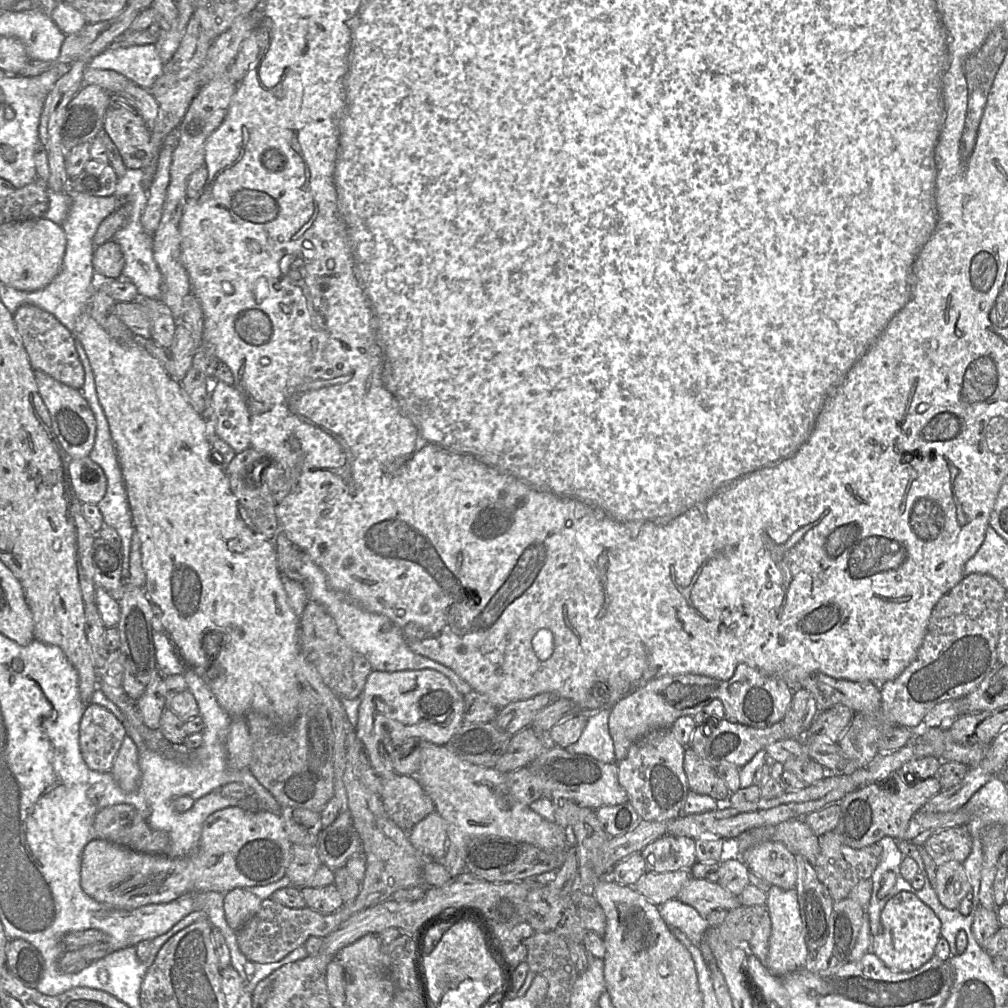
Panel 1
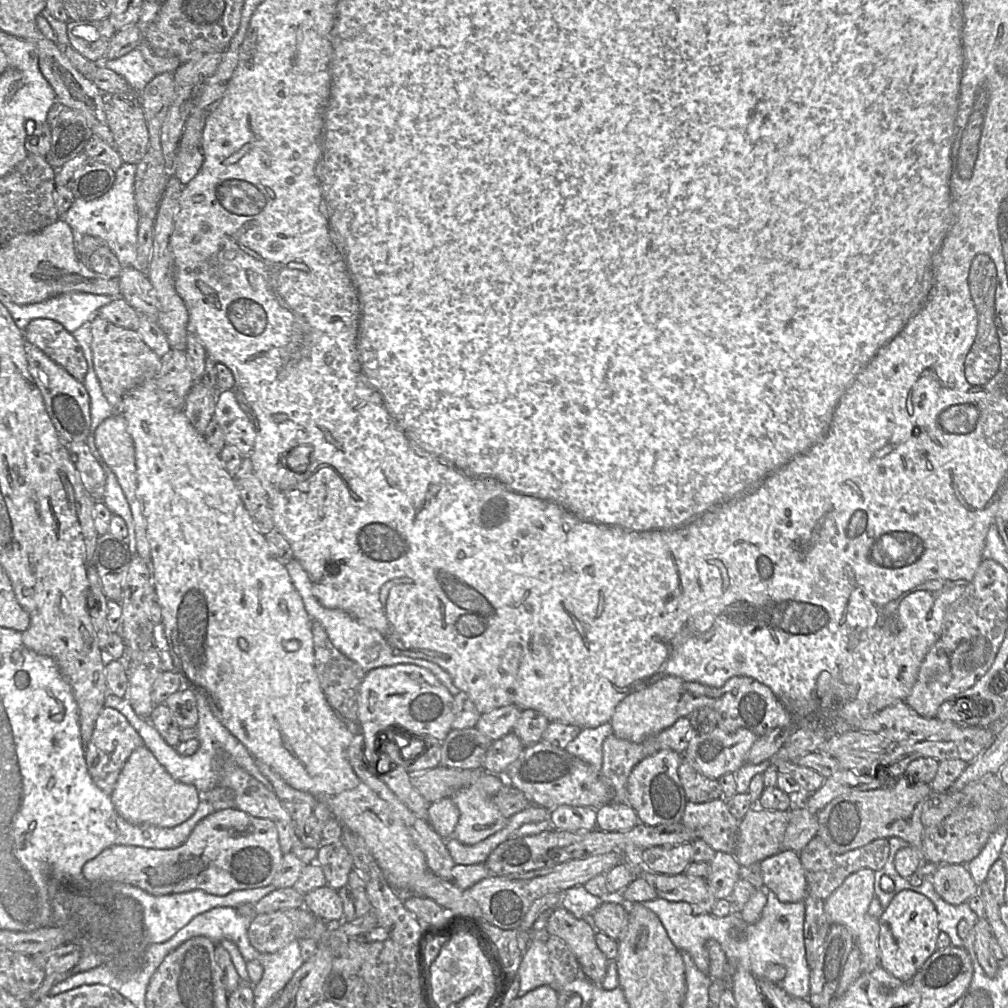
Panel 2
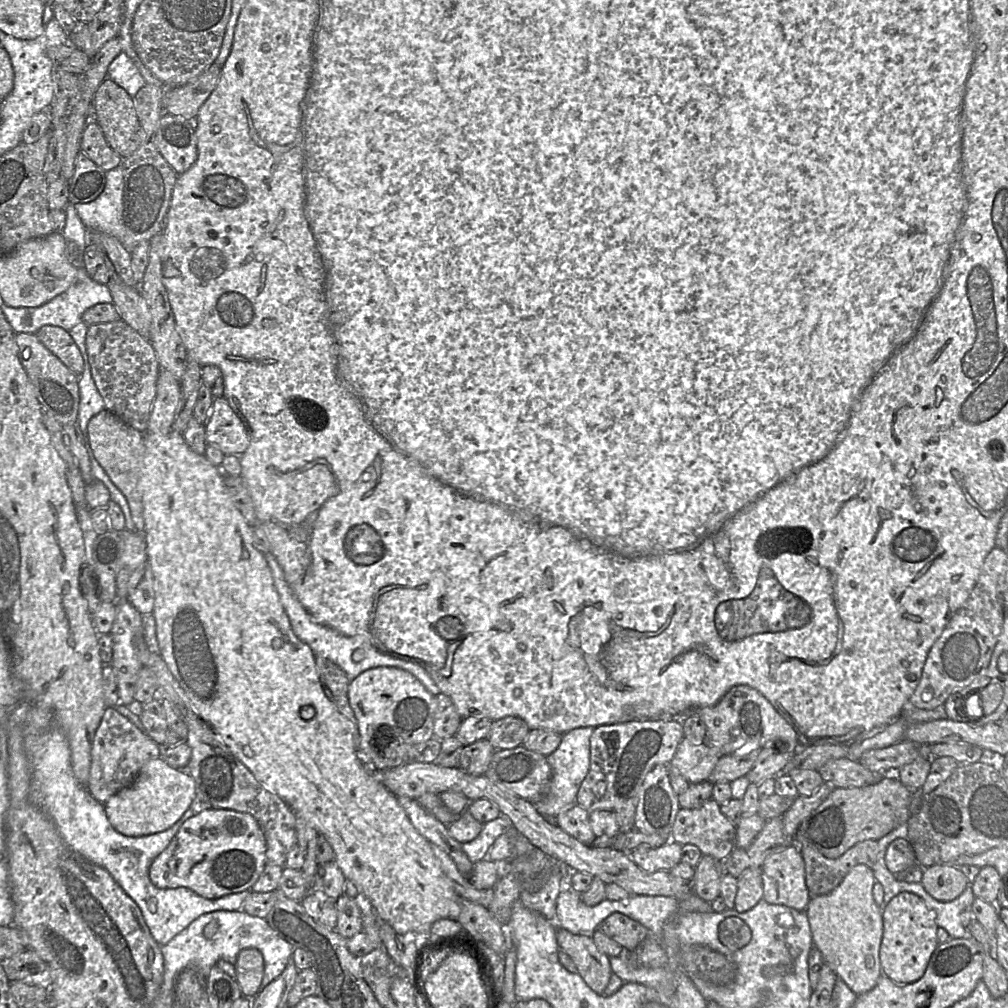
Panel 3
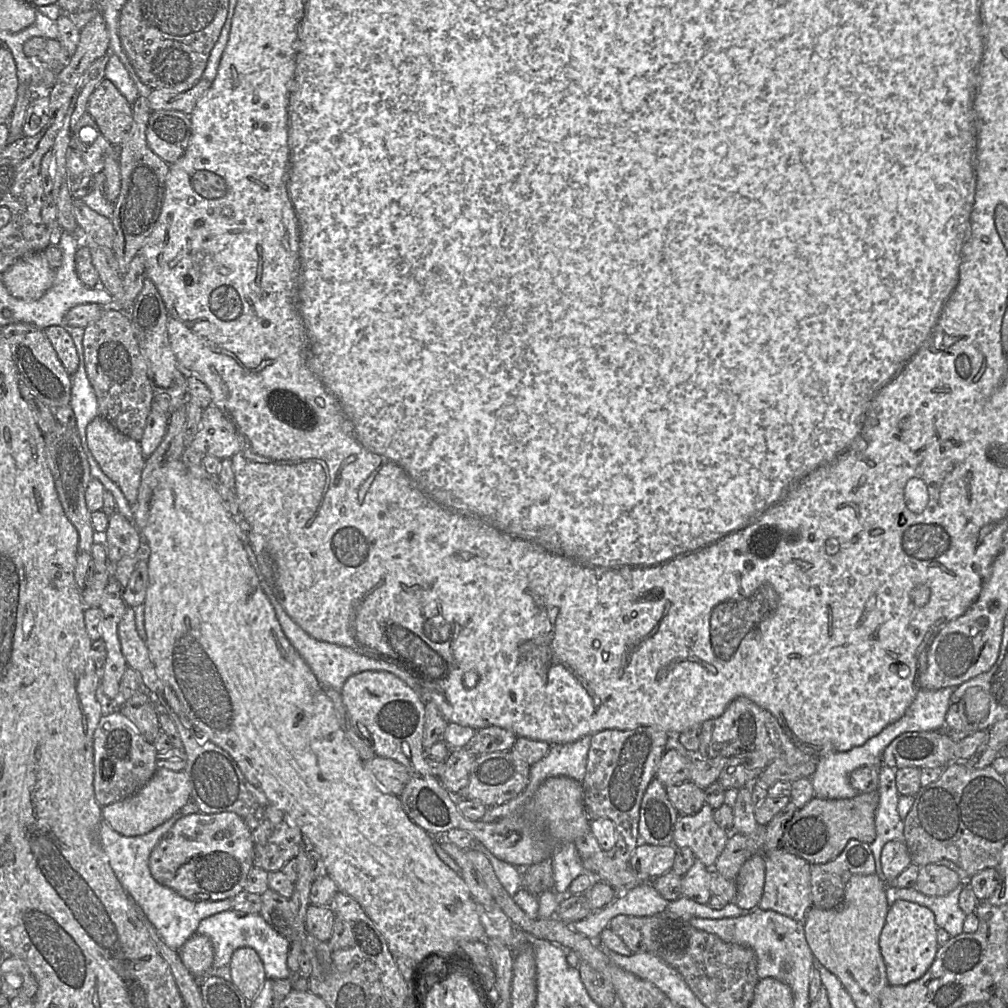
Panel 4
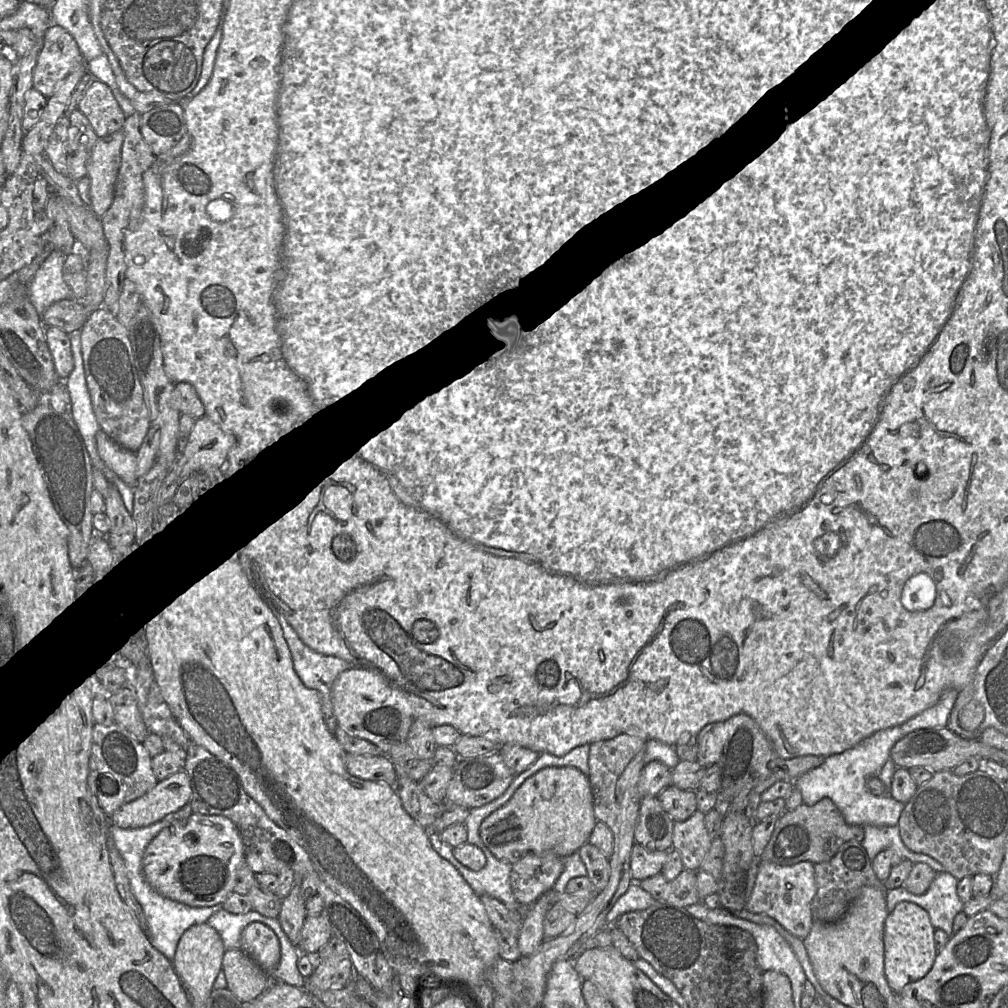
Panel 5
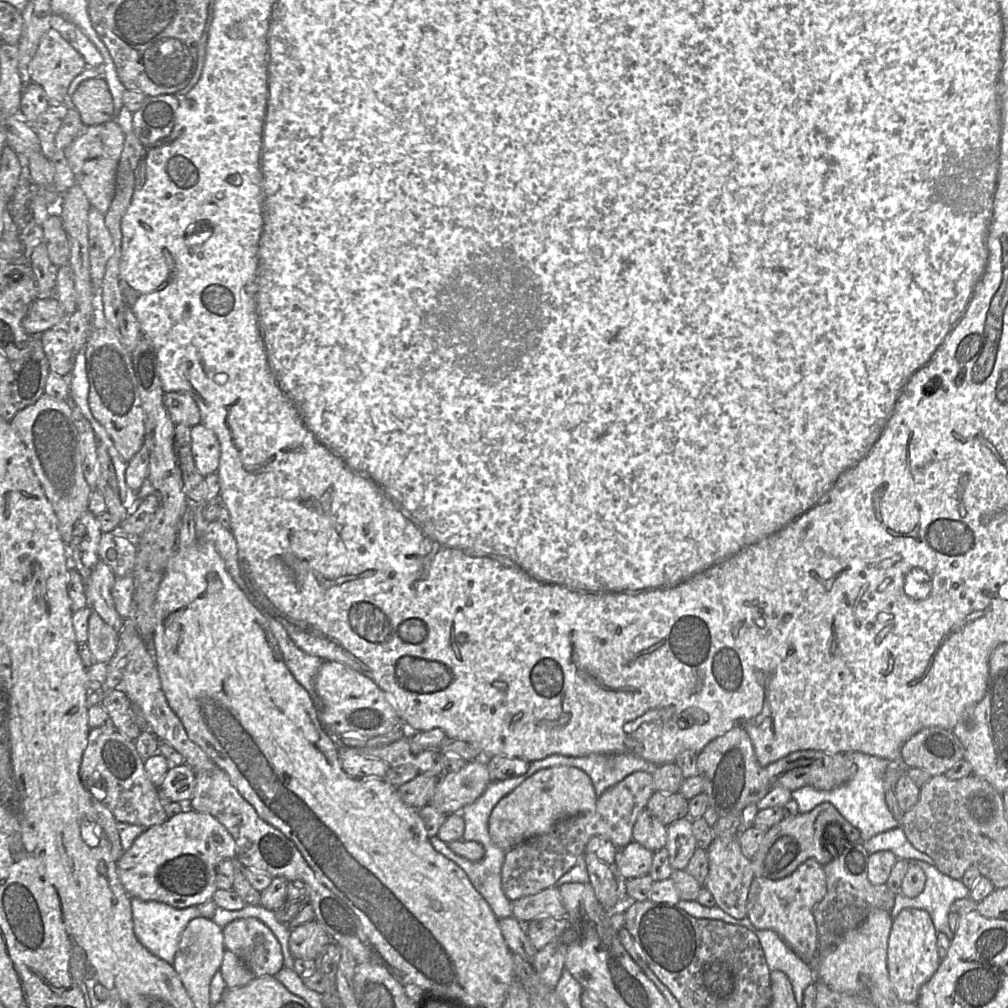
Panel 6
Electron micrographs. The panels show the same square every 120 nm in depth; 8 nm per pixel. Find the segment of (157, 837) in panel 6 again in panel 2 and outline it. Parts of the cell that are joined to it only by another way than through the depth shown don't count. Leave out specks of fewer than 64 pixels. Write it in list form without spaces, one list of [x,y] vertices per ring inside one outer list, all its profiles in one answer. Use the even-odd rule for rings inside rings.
[[[233,808],[217,810],[206,816],[185,843],[175,849],[129,845],[108,847],[84,865],[83,875],[91,884],[126,883],[155,896],[192,890],[225,896],[235,890],[270,885],[283,856],[274,822]]]

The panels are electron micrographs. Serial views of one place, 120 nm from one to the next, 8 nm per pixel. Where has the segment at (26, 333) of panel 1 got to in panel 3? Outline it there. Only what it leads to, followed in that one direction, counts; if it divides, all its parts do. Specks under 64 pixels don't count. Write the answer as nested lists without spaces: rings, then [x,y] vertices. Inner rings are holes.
[[[45,325],[37,331],[36,336],[73,373],[79,376],[83,372],[81,352],[68,331],[58,326]]]

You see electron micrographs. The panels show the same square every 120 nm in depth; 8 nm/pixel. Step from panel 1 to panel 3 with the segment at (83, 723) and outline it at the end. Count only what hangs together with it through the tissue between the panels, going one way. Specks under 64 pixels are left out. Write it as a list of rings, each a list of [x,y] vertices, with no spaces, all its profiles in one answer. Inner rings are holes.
[[[107,707],[93,738],[90,775],[86,785],[89,792],[97,801],[105,804],[114,794],[130,786],[148,761],[160,758],[162,748],[144,730],[137,728],[113,708]]]

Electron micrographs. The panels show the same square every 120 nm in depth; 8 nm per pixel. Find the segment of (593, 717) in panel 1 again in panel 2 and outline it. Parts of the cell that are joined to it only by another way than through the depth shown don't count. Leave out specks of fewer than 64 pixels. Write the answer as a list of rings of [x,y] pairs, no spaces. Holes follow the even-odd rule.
[[[610,722],[597,727],[582,729],[578,736],[564,749],[600,771],[603,756],[602,744],[612,734],[613,728]]]

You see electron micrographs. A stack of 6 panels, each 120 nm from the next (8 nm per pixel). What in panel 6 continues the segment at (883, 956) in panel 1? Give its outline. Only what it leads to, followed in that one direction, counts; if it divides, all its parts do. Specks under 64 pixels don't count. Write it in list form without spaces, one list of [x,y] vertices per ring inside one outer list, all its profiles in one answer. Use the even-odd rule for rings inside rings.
[[[917,908],[901,910],[892,921],[887,948],[888,975],[898,999],[916,1003],[921,987],[935,974],[940,961],[937,931],[929,913]]]

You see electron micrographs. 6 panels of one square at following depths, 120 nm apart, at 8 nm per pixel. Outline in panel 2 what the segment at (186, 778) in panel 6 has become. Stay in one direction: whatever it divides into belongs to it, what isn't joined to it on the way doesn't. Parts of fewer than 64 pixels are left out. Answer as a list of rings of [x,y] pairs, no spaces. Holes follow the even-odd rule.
[[[145,745],[132,752],[110,797],[115,810],[126,821],[163,828],[172,828],[185,822],[195,813],[202,800],[195,786],[176,781]]]

